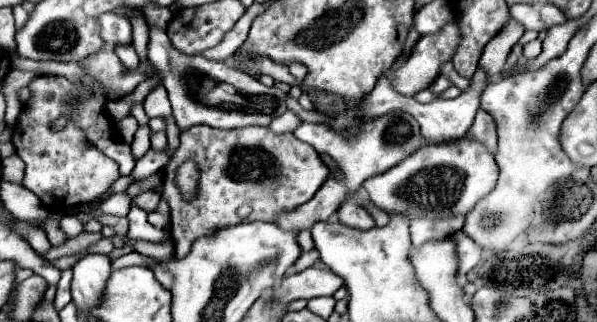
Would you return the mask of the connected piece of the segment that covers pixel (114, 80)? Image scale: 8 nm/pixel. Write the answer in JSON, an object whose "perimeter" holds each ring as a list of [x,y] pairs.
{"perimeter":[[[105,46],[99,54],[83,60],[81,66],[85,66],[97,82],[123,96],[131,94],[139,82],[143,82],[147,76],[155,72],[155,66],[149,64],[149,60],[141,60],[135,70],[125,68],[111,46]]]}

